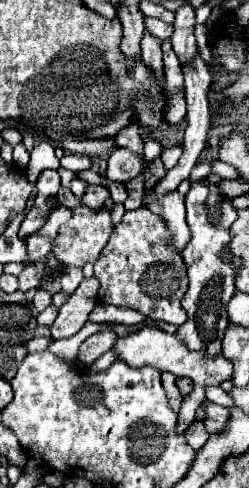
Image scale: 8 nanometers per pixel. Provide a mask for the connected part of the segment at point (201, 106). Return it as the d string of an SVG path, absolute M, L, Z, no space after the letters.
M197 53L197 57L193 61L189 61L189 65L183 65L183 75L185 75L185 99L187 99L187 129L185 129L185 139L183 139L183 155L181 155L179 163L173 169L169 169L165 173L165 177L155 185L155 193L169 193L169 191L177 189L183 179L189 177L191 169L195 167L195 163L199 161L199 157L205 149L207 133L211 129L211 117L209 117L211 111L209 111L209 101L207 101L207 93L209 93L209 85L211 85L209 65Z

